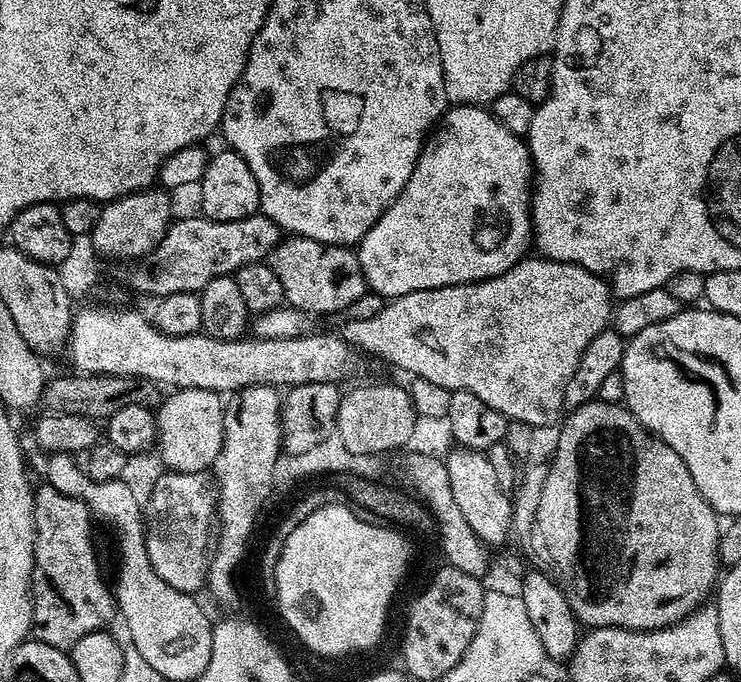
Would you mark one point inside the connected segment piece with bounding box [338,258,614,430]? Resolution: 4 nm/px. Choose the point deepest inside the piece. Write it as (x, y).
(514, 340)

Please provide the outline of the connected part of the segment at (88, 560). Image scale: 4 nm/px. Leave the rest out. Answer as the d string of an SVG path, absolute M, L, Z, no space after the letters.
M41 483L34 492L36 543L32 549L36 567L32 569L32 630L35 639L70 650L78 638L109 627L118 612L113 589L100 573L96 544L92 541L94 517L78 497L70 497Z

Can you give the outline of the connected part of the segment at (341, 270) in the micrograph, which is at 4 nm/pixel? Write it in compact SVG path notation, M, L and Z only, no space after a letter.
M288 234L272 249L270 263L278 282L282 282L287 307L307 314L351 309L366 291L360 257L343 244L323 244L314 242L314 238Z

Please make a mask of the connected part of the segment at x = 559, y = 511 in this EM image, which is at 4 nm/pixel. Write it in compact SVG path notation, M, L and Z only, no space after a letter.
M598 398L594 399L588 404L571 409L563 417L559 428L560 437L556 440L556 453L552 456L552 462L547 465L548 473L545 485L542 486L538 507L540 527L544 531L544 538L548 545L551 545L552 555L561 566L562 576L559 581L566 594L566 602L570 602L570 610L576 615L577 621L581 625L588 624L584 626L589 629L633 628L639 632L652 632L656 628L665 628L685 620L691 612L695 612L709 599L710 593L717 587L718 577L722 572L720 562L722 520L712 509L710 502L702 498L698 486L694 486L694 478L690 478L690 470L686 462L682 462L682 458L678 458L678 454L670 450L666 442L662 442L647 428L643 428L623 403L611 404L602 402Z

